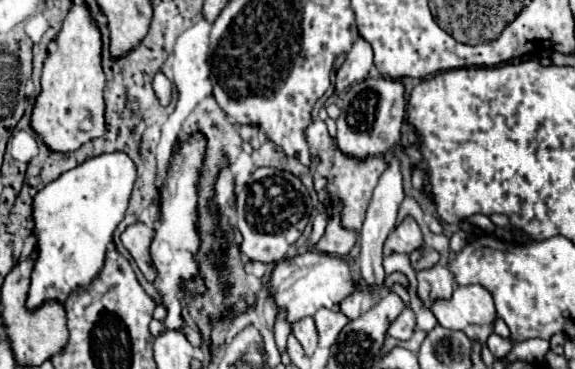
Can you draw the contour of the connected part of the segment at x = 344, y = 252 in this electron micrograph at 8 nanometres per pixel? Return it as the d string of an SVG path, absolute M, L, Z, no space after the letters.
M331 201L329 203L329 207L327 207L327 215L329 215L327 229L315 245L317 251L347 257L349 251L353 249L353 245L357 243L357 231L351 231L351 229L341 225L341 211L343 211L341 201Z

